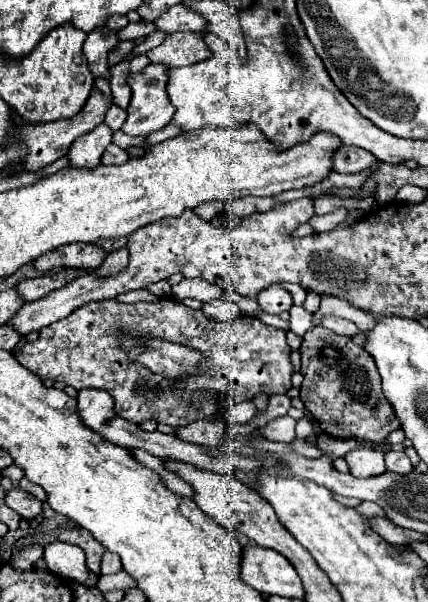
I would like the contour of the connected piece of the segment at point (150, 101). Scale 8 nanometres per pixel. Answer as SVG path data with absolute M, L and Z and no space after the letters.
M148 65L136 75L130 75L128 85L132 89L132 101L128 107L128 119L122 125L122 131L128 135L150 135L152 131L168 125L168 119L174 115L172 103L164 91L166 83L164 65Z

